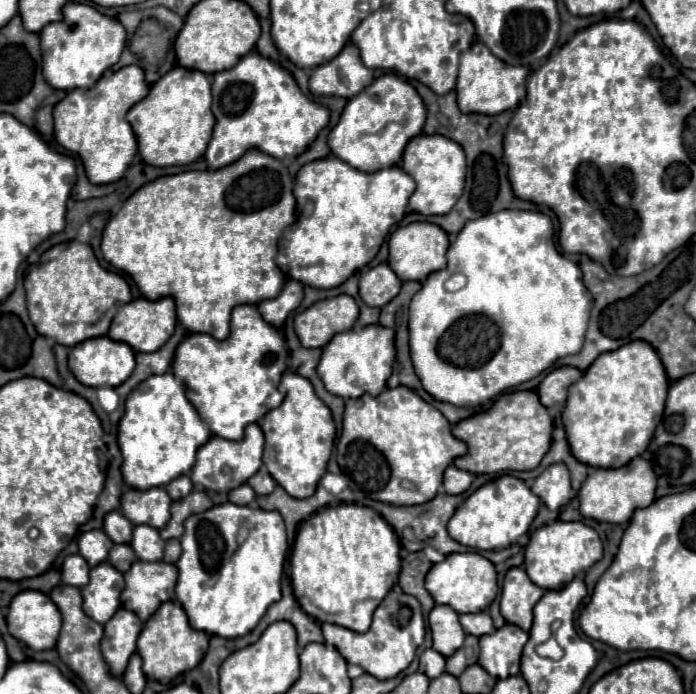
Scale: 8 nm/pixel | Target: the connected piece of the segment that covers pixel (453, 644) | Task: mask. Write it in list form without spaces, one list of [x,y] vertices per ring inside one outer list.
[[[437,604],[429,614],[429,628],[433,634],[433,648],[443,656],[451,656],[463,646],[465,632],[459,624],[459,614],[451,606]]]

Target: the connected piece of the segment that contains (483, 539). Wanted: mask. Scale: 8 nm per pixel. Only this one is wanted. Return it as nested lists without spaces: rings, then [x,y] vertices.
[[[501,476],[489,484],[477,488],[451,516],[447,530],[449,536],[469,548],[477,550],[499,550],[511,546],[519,536],[529,530],[537,510],[539,498],[527,488],[527,484],[515,476]]]

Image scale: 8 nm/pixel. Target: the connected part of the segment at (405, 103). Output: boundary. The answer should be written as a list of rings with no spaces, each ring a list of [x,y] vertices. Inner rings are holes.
[[[381,74],[373,84],[369,84],[361,94],[349,98],[337,126],[329,132],[329,148],[335,156],[339,156],[343,162],[349,162],[357,170],[381,170],[381,166],[395,166],[401,162],[401,154],[405,148],[405,142],[409,138],[417,136],[423,130],[425,124],[425,104],[417,90],[401,76],[397,74]]]

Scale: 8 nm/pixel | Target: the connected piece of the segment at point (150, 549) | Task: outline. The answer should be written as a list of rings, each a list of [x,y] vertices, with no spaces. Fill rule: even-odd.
[[[135,526],[133,528],[131,548],[139,560],[147,560],[147,562],[161,560],[163,546],[165,546],[165,540],[161,540],[159,532],[153,530],[151,526]]]

